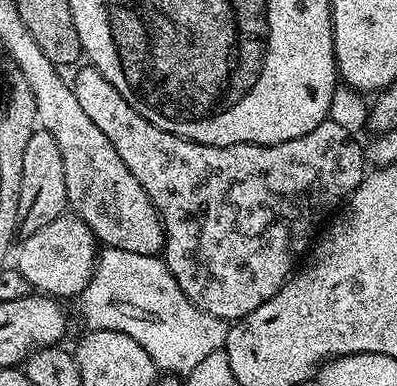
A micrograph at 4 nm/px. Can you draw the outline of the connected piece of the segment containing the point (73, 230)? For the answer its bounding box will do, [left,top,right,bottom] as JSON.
[17,214,96,298]

